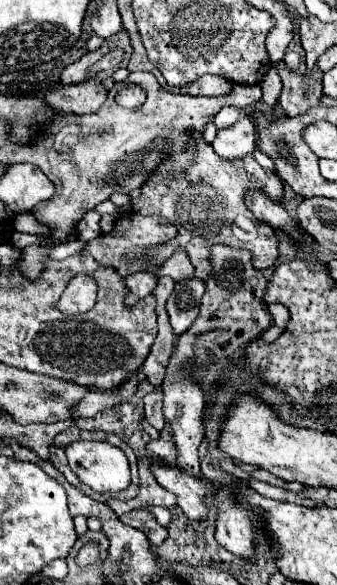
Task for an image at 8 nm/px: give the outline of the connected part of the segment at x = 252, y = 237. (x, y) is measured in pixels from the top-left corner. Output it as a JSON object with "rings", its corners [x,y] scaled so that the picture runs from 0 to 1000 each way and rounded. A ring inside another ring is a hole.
{"rings":[[[588,232],[582,250],[564,250],[552,260],[499,267],[493,280],[469,287],[415,321],[421,332],[409,342],[398,342],[392,359],[421,369],[493,369],[528,390],[528,400],[510,417],[439,424],[445,438],[433,441],[433,448],[481,455],[481,448],[493,448],[493,441],[510,438],[522,424],[546,424],[570,444],[570,455],[582,458],[582,475],[611,479],[623,468],[623,421],[659,414],[742,427],[754,455],[772,462],[813,455],[825,441],[819,393],[789,379],[772,379],[724,349],[730,328],[748,321],[772,325],[813,345],[831,345],[843,335],[837,308],[819,297],[783,291],[754,274],[754,267],[718,270],[706,277],[671,277],[623,246],[605,243],[599,232]]]}

